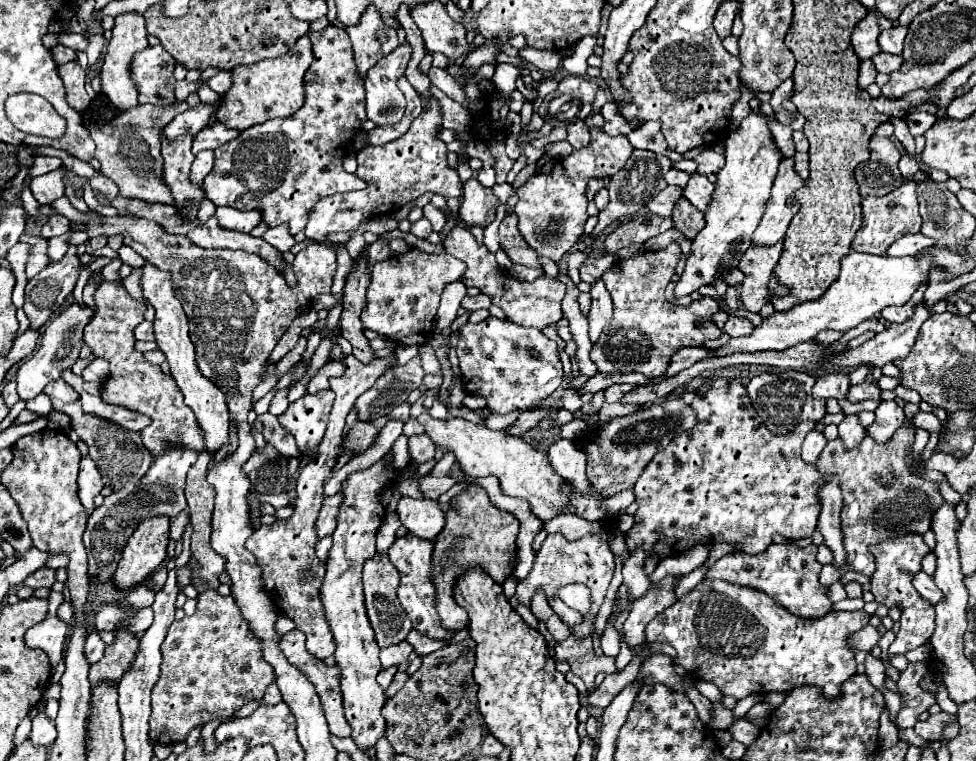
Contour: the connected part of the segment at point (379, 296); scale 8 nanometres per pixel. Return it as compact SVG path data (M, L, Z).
M408 249L404 255L376 263L366 293L368 303L360 315L364 329L376 331L380 337L400 345L424 345L432 335L444 285L458 281L460 275L464 275L464 267L460 259L448 253L428 255L418 249Z

